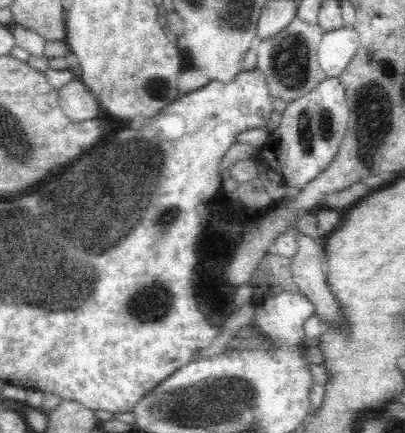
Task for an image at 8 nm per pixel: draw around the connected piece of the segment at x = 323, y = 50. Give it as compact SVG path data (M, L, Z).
M344 25L325 31L317 48L319 65L328 77L339 77L358 50L359 34L353 27Z

